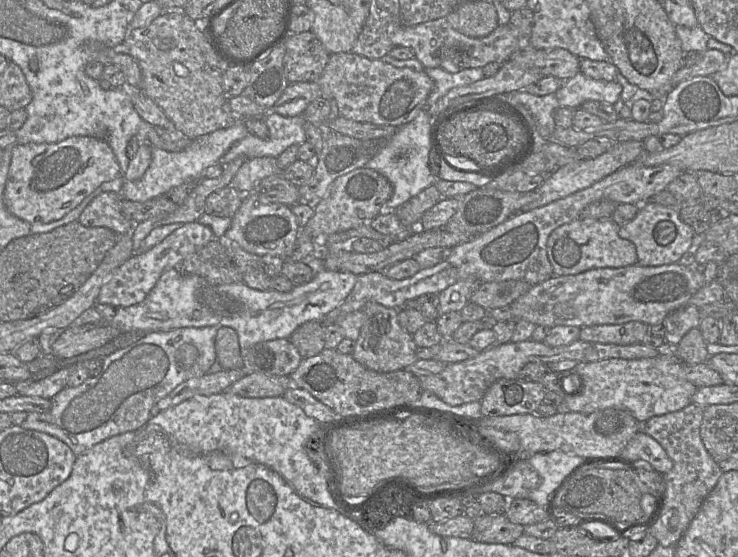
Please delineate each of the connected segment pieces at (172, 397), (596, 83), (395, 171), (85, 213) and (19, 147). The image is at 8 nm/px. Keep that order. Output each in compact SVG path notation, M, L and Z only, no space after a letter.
M241 369L220 370L212 374L188 379L176 386L169 394L162 398L150 411L153 417L168 408L198 395L212 395L223 392L230 385L245 376Z
M578 72L564 81L555 92L560 107L581 108L588 100L616 104L622 93L622 85L615 81L595 80Z
M422 108L414 120L398 127L396 133L367 162L366 166L385 176L393 187L392 196L380 214L395 212L397 208L437 180L429 167L429 153L434 148L432 116Z
M103 192L82 211L78 222L85 227L105 227L118 236L131 232L134 224L120 211L120 193Z
M72 136L58 143L14 144L11 154L4 203L12 215L29 224L61 219L101 184L120 176L109 144L92 136Z

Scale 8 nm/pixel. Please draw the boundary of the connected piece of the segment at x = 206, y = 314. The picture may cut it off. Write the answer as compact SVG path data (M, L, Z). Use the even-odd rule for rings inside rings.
M316 267L313 279L294 285L289 292L273 289L260 291L243 281L230 284L212 284L197 275L186 275L176 268L165 271L155 286L141 302L117 308L111 318L102 317L95 307L82 313L71 325L107 323L121 333L139 331L149 333L169 331L184 327L226 326L237 333L240 355L259 342L288 339L302 324L320 322L335 309L352 291L357 276L351 272L331 271Z

